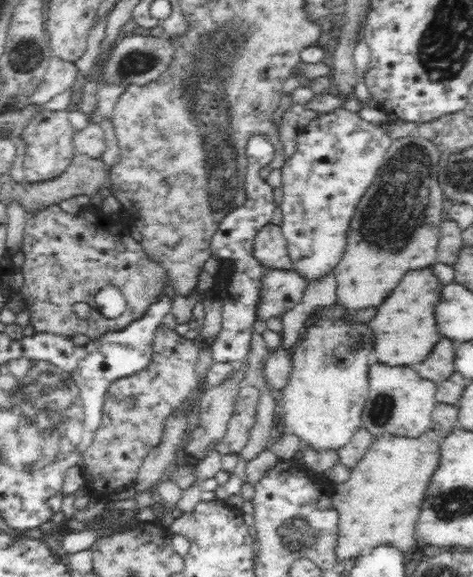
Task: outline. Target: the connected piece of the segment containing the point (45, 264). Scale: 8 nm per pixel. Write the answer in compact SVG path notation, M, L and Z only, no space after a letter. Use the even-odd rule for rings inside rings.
M88 200L87 204L80 205L77 210L65 210L60 206L58 202L52 202L50 204L42 204L38 206L35 210L27 210L25 221L24 221L24 231L23 231L23 239L22 239L22 253L24 253L24 264L20 268L20 272L22 275L23 282L21 287L21 295L24 299L24 309L28 310L30 314L29 323L32 324L36 333L45 333L45 334L54 334L63 336L65 339L69 340L72 337L74 332L82 333L82 335L86 335L90 340L96 340L100 337L106 335L106 333L110 332L118 332L120 330L126 329L128 325L132 323L132 320L135 320L137 317L140 317L141 314L144 313L146 306L164 289L164 281L166 276L166 271L154 261L150 261L145 253L143 252L142 246L132 238L130 235L126 235L123 229L122 231L112 231L112 225L108 225L108 217L104 217L105 213L101 211L100 207L96 206L96 201ZM107 285L115 285L120 288L120 291L124 292L124 295L128 300L128 309L126 311L114 319L108 319L104 317L94 305L94 294L99 289L104 289L104 286ZM76 303L86 303L88 307L90 307L90 311L88 311L88 315L86 317L78 317L78 313L74 311L74 305Z

